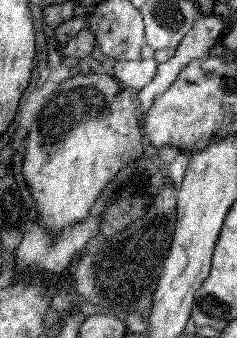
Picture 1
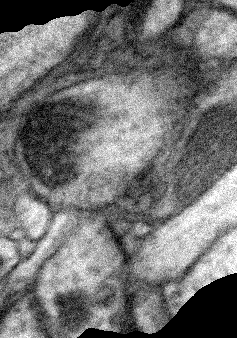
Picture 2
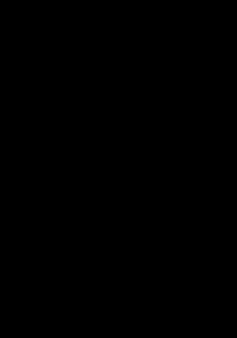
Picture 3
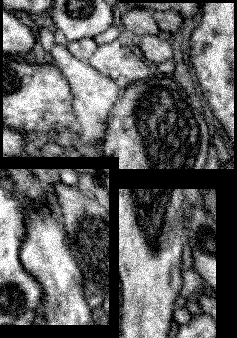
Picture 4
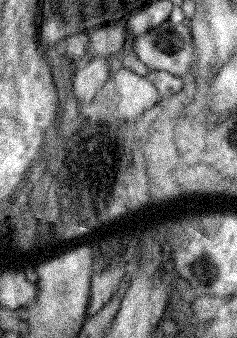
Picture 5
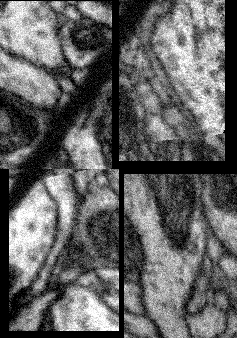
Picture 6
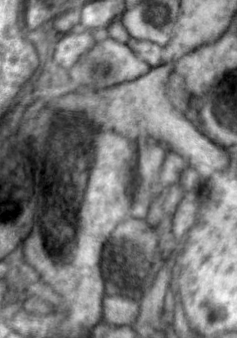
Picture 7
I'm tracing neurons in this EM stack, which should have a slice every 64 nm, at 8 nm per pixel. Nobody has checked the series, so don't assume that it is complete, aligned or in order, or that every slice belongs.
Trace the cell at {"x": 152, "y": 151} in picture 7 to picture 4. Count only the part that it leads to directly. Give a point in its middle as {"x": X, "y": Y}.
{"x": 97, "y": 93}

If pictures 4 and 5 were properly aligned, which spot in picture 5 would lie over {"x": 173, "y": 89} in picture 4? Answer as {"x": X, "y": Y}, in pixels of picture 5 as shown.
{"x": 84, "y": 133}

